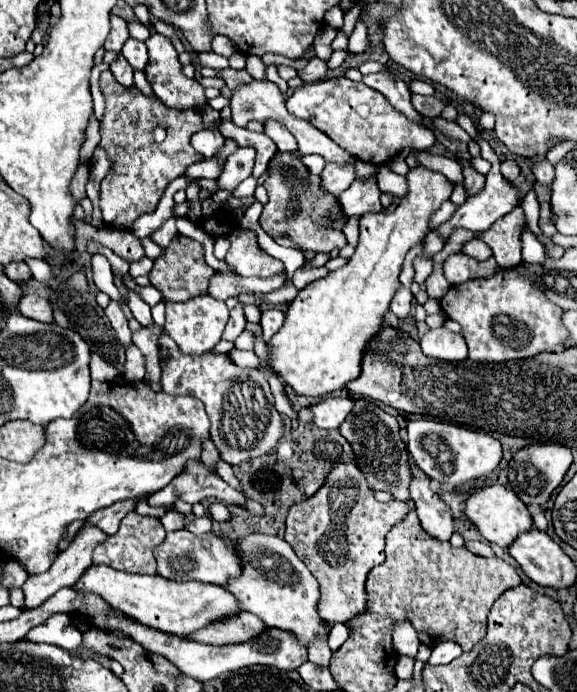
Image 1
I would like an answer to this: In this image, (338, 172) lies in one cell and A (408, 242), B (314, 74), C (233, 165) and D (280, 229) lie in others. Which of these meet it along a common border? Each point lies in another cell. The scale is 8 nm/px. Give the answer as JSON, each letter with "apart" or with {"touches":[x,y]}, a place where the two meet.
{"A":"apart","B":"apart","C":"apart","D":{"touches":[325,188]}}

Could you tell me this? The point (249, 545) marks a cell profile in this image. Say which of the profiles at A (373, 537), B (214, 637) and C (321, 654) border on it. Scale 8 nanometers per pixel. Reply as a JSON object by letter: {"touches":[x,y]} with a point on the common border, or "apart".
{"A":{"touches":[312,576]},"B":{"touches":[257,616]},"C":{"touches":[317,639]}}

